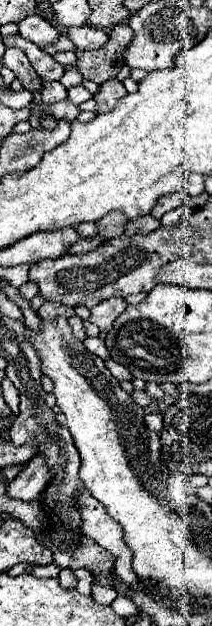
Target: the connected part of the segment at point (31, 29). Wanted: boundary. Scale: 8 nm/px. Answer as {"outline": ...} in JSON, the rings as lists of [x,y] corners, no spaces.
{"outline":[[[28,16],[18,24],[18,28],[20,28],[22,38],[34,42],[40,48],[56,44],[60,38],[60,32],[42,16]]]}

